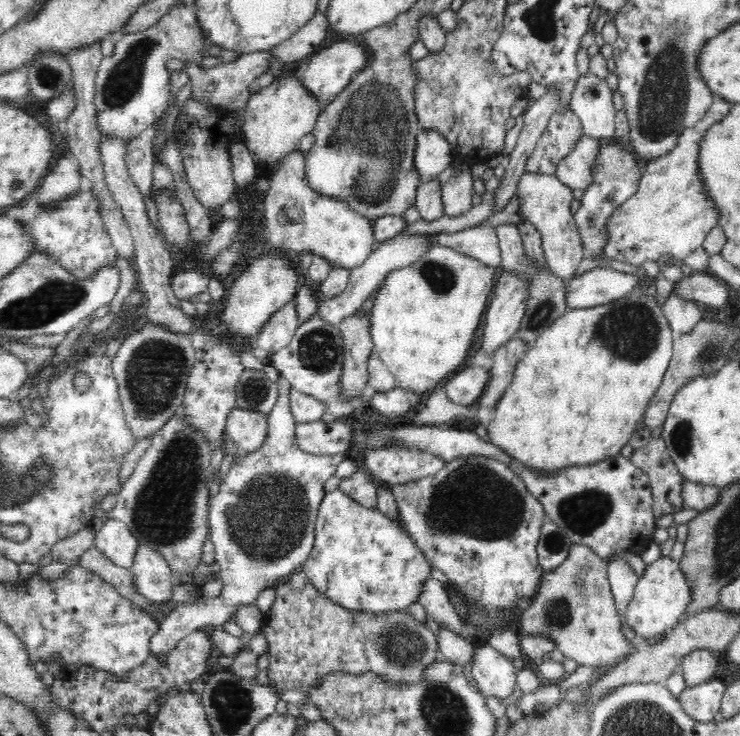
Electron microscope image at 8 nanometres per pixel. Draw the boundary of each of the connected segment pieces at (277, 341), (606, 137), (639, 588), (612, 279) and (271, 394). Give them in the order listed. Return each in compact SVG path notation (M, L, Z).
M292 300L274 312L266 324L262 325L258 334L254 336L254 346L275 352L290 344L299 326L298 313Z
M590 72L579 76L567 110L573 110L583 125L583 132L599 144L615 139L613 92L606 79L596 79Z
M661 556L659 560L647 566L645 574L638 580L633 599L630 600L625 613L627 624L634 629L634 633L645 639L666 634L684 618L691 604L690 600L690 581L687 581L682 573L680 563L674 562L670 556Z
M596 267L566 281L567 308L592 308L620 300L642 287L640 275Z
M244 369L235 384L238 408L268 414L277 399L277 384L263 370Z

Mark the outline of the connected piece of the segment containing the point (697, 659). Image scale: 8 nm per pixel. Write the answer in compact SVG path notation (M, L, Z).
M696 649L686 653L681 658L681 664L687 687L694 688L714 680L720 661L721 659L712 654L710 649Z

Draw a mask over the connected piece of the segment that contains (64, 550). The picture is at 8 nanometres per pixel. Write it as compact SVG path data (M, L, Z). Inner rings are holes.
M86 527L80 529L76 534L60 540L54 544L51 550L53 561L64 565L68 561L77 560L95 546L94 534L95 527Z

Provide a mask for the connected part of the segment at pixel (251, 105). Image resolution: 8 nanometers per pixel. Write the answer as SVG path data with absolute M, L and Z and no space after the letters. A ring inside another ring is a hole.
M296 72L284 74L260 92L251 95L242 116L246 147L252 156L267 164L273 165L287 154L298 151L300 140L313 133L318 116L322 112L317 98L295 74Z

